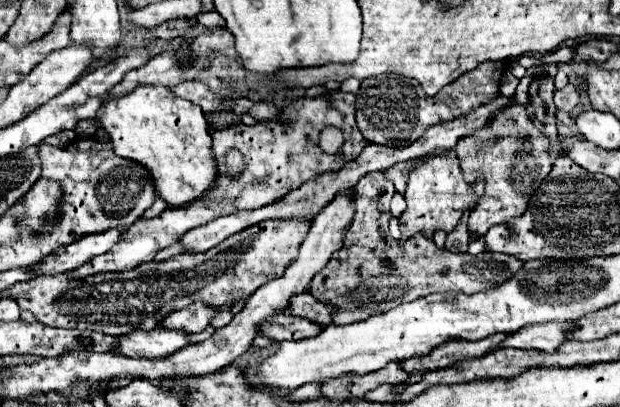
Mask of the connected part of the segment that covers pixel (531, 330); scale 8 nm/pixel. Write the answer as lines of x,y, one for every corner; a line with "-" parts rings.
557,321
543,323
543,325
527,325
517,333
507,335
503,345
497,345
495,349
513,347
513,349
537,349
537,351
551,353
565,341
567,325
569,323
557,323

